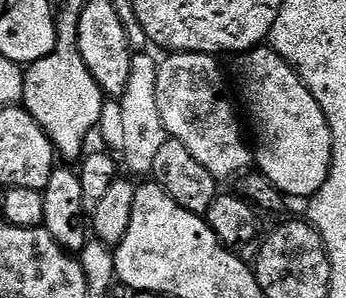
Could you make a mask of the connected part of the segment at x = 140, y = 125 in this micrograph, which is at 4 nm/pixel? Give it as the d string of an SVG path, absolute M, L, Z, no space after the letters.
M149 52L133 54L128 84L125 86L124 94L120 96L125 138L124 149L120 155L123 166L129 169L127 172L135 176L144 174L147 176L153 172L156 156L168 138L156 98L158 65L159 60L150 56Z

